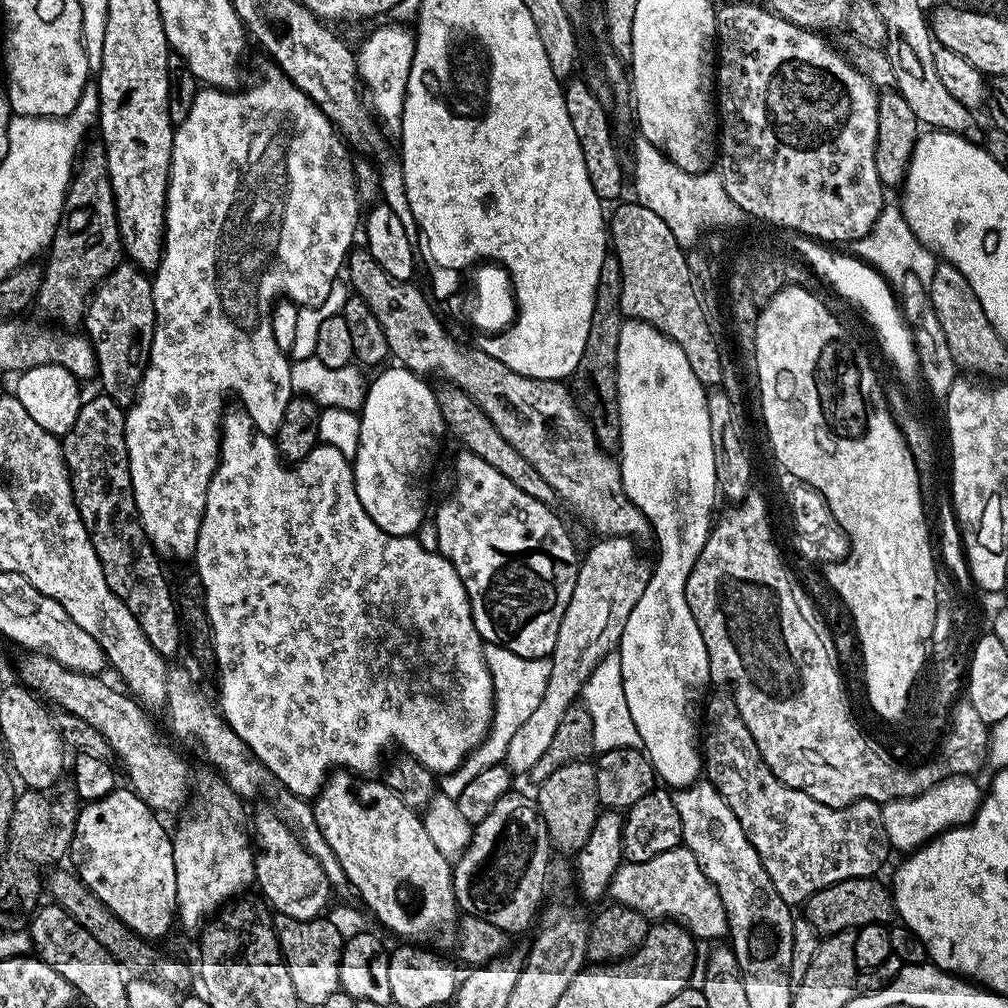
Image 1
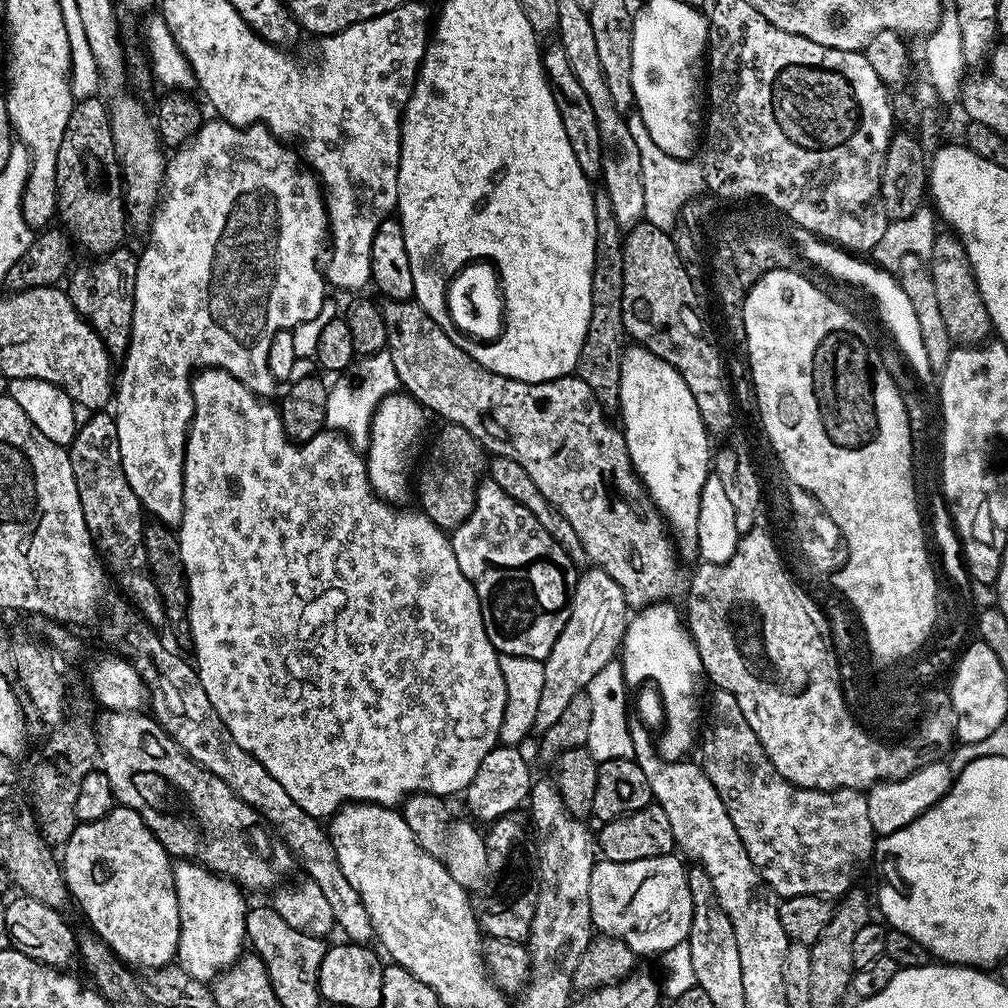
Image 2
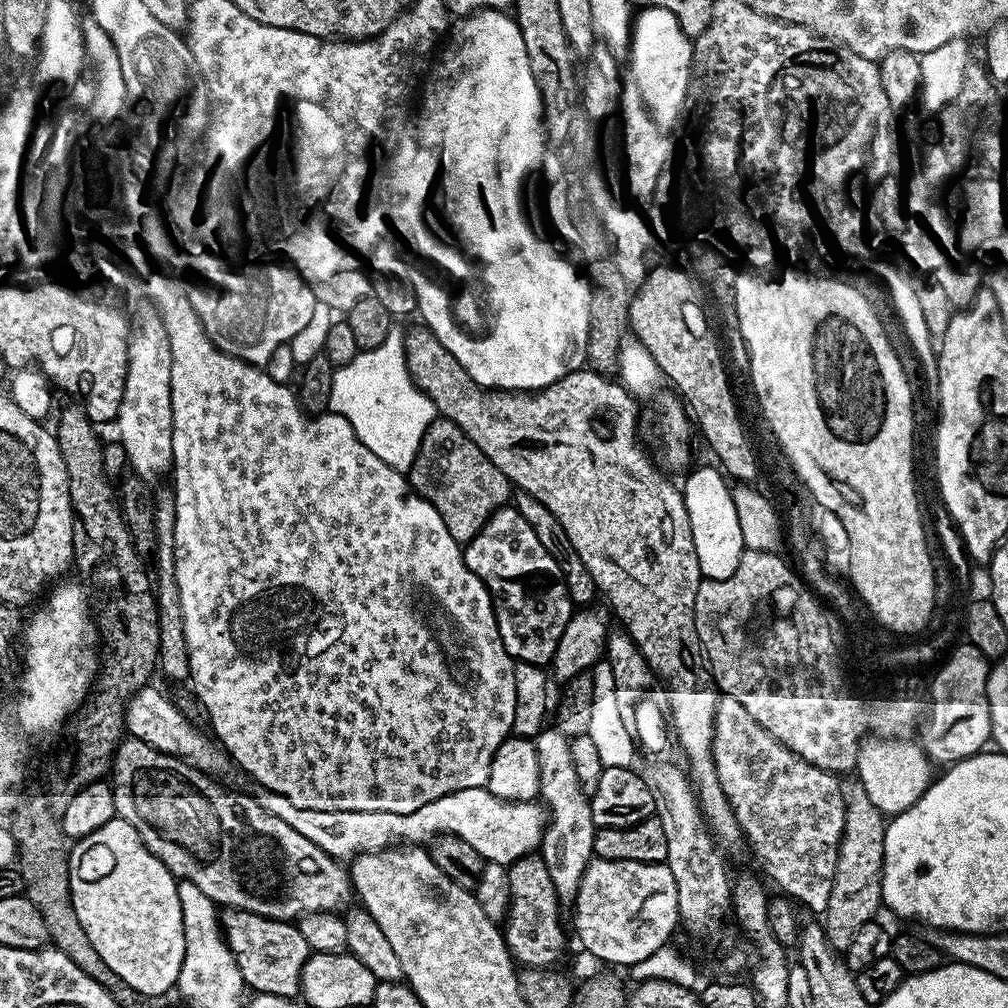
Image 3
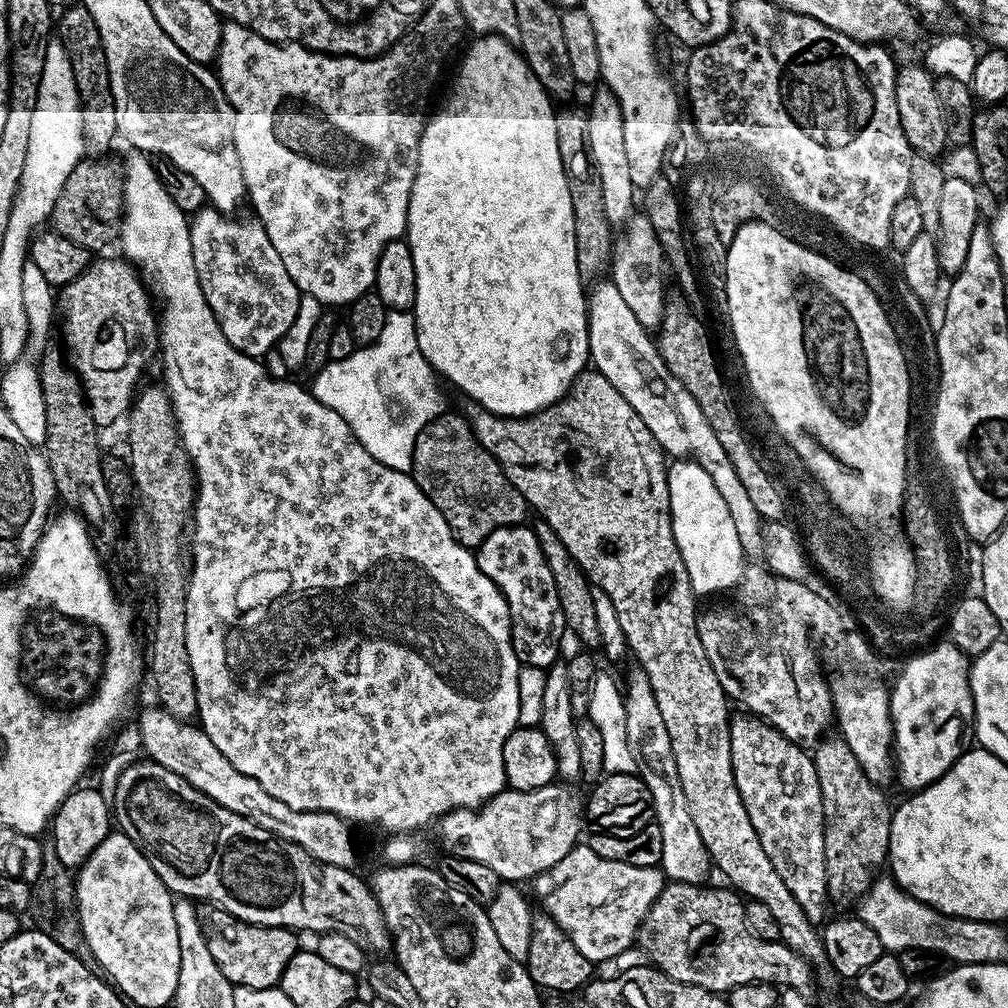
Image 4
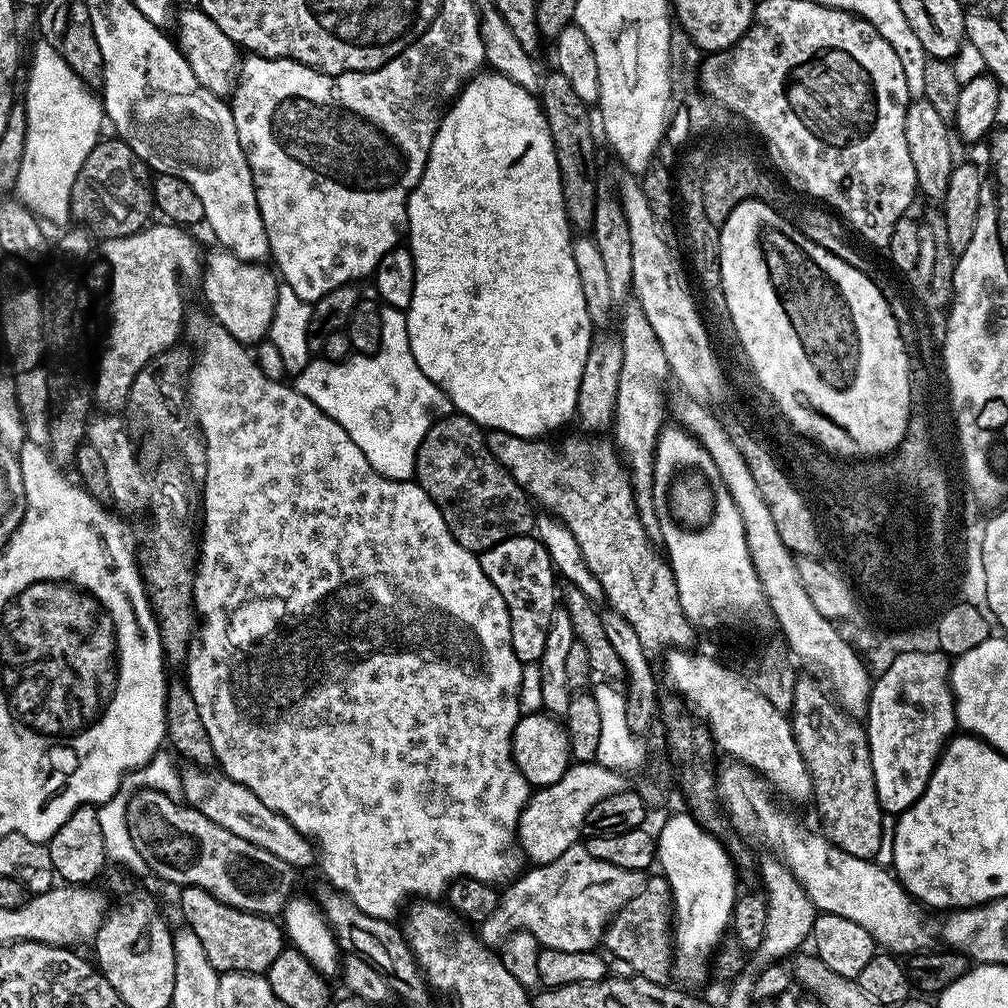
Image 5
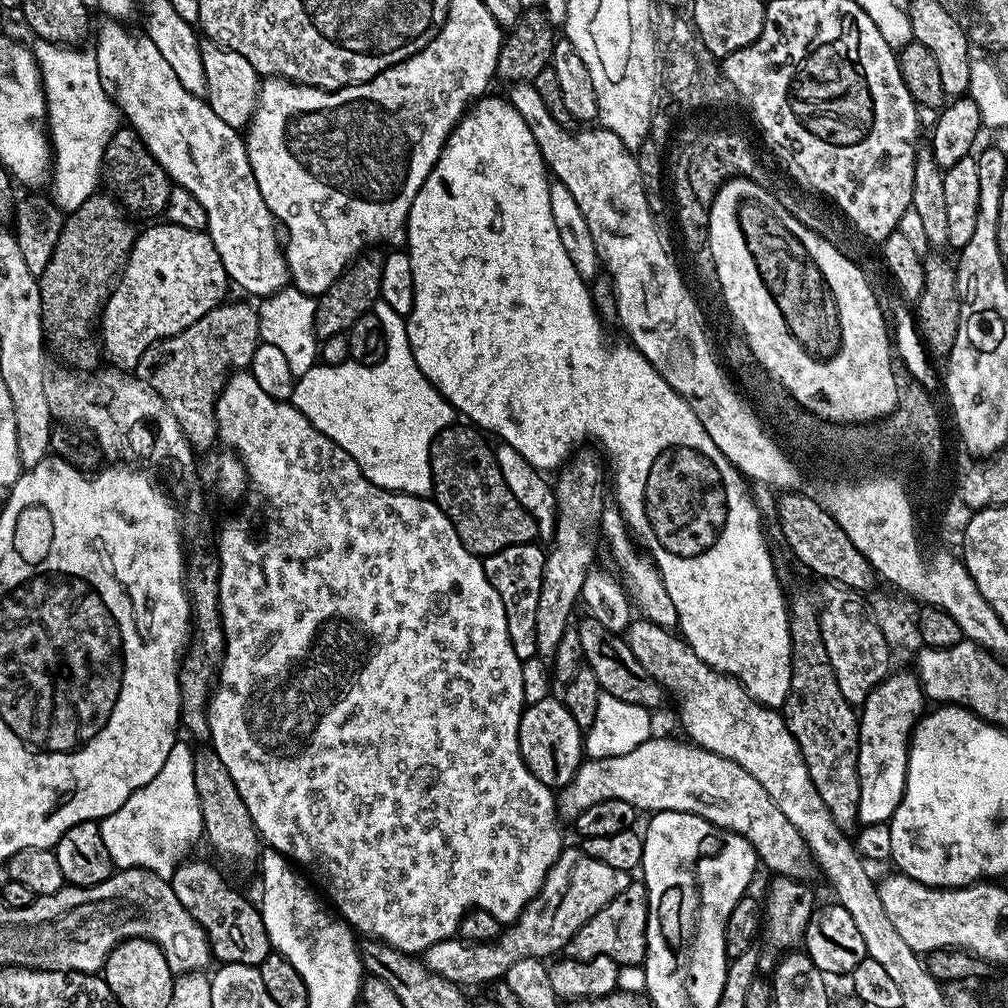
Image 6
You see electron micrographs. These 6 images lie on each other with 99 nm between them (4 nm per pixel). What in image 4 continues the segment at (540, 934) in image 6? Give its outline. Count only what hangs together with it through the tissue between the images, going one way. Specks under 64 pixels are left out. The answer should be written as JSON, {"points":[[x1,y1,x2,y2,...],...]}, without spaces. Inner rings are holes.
{"points":[[584,842,577,843,566,854,566,858,562,858,562,862,555,864,549,872,540,873,534,880,536,896,544,900,543,911,568,935,570,942,578,946,578,954,590,962,612,962,622,951,633,947,640,924,650,906,654,906,665,883,666,877,659,867,643,868,630,866,626,862,610,862,606,858,598,858,598,854,594,854,594,850,590,850]]}

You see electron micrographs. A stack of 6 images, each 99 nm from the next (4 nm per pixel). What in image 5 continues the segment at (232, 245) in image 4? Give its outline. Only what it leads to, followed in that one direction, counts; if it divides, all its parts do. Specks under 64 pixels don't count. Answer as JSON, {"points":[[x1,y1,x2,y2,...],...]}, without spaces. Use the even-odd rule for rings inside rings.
{"points":[[218,248,215,251,206,262,206,274,202,284,204,298,210,304,208,306,209,313,236,341,245,346,257,345,269,335,271,320,273,320,279,294,279,279,270,268,269,270,264,268,265,265,240,261,227,249]]}

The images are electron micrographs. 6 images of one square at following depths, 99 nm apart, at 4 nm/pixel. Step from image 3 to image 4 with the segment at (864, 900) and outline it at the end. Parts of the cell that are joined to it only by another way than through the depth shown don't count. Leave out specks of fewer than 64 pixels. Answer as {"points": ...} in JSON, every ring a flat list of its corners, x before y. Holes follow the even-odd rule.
{"points":[[824,738,815,745,814,759,818,786,822,790,822,810,824,811,824,849,828,867,828,895,864,895,874,879,875,870,888,858,890,846,890,826,893,805,888,805,884,797,885,789,866,778,866,770,858,762,854,750,842,738]]}

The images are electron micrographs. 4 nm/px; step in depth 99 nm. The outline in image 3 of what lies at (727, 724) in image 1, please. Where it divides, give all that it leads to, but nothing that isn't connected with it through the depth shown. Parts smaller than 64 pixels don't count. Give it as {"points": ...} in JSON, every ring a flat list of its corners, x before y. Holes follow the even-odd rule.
{"points":[[721,695,719,702,716,703,712,753,714,754,714,766,718,770,718,782,726,794,726,798,730,802,734,814,738,818,740,829,744,832,746,844,752,847,753,854,760,859,760,864,764,867,765,874,780,887,777,889,783,895,796,902,801,900,810,911,816,912,816,914,823,914,830,902,830,890,834,882,834,866,838,862,840,839,842,838,842,830,844,829,844,790,841,777,837,773,827,772,810,762,806,762,801,756,794,754,786,746,782,746,782,742,778,742,778,738,774,738,765,728,758,726,758,722,754,722,754,717,751,716,750,710,746,710,746,706,742,706,742,702,738,702,738,698,734,698,733,696]]}

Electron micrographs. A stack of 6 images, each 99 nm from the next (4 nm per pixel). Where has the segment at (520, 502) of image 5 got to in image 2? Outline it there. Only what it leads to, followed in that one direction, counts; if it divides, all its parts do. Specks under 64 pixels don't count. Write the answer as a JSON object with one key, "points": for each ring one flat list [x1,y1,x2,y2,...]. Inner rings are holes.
{"points":[[445,423,443,427,444,429,433,438,432,445,428,448,428,457,425,458,420,473,418,473,419,468,415,473,414,496,420,499,419,511,428,516,430,522,434,522,445,530,451,530,462,522,466,522,466,518,470,518,470,510,474,510,476,488,480,485,481,479,486,472,486,453,469,432,462,430,462,426]]}

